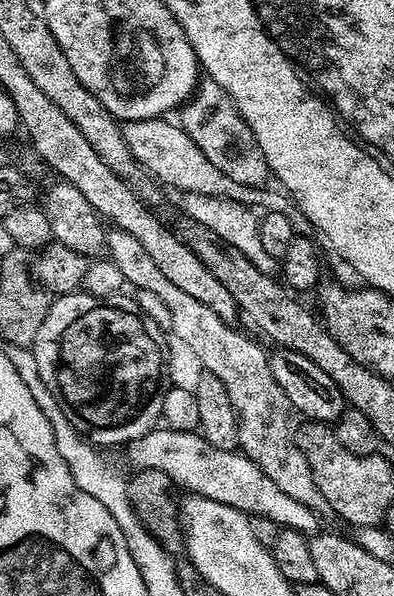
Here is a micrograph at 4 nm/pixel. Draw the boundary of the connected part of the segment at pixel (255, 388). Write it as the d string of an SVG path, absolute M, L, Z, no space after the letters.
M109 229L105 235L105 247L107 255L111 263L118 266L118 270L122 271L125 283L132 288L149 290L153 292L157 298L161 299L167 306L171 314L171 335L180 338L185 344L199 357L205 371L214 374L214 378L218 378L218 382L222 382L222 386L226 386L226 394L230 394L230 402L236 411L236 417L240 423L240 443L239 451L245 456L249 456L257 466L262 470L262 474L266 474L266 478L270 478L277 484L285 494L290 494L290 498L294 498L297 502L302 502L302 506L306 506L312 512L317 514L323 513L328 508L326 498L322 498L322 490L318 490L318 482L314 482L314 474L310 474L310 462L306 462L306 458L302 454L302 450L298 450L296 445L296 437L294 435L294 423L292 424L292 416L294 417L294 409L286 398L286 394L282 394L282 386L278 386L278 382L274 382L274 374L270 374L270 364L267 351L263 351L254 341L248 337L236 332L233 325L228 325L224 320L218 318L208 306L193 298L190 294L183 293L174 282L163 274L150 259L150 254L143 249L138 238L131 237L126 231L120 229Z

